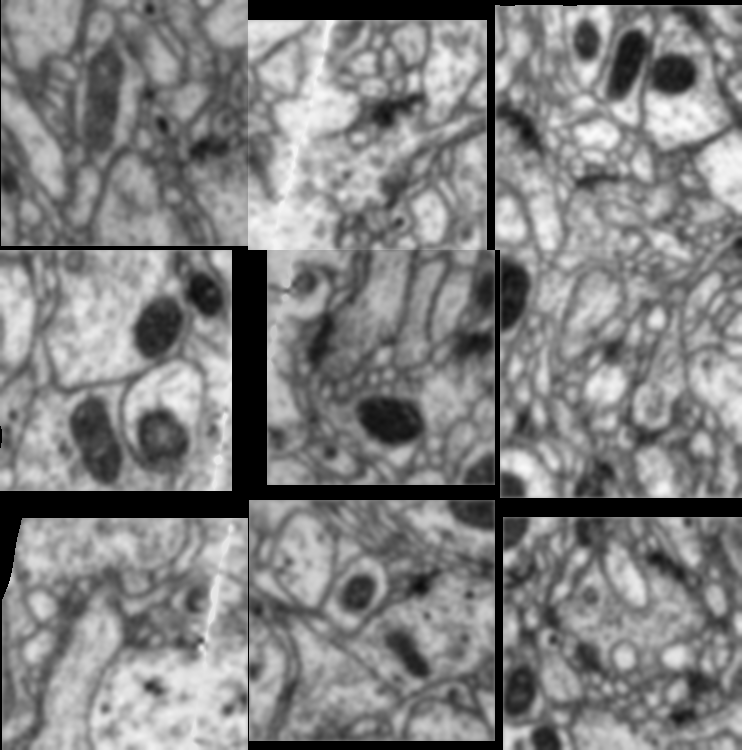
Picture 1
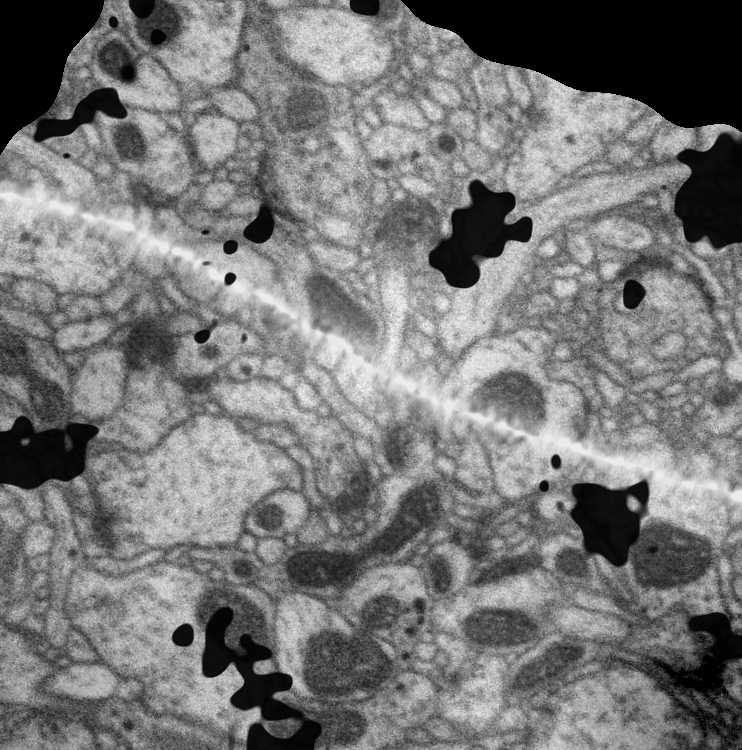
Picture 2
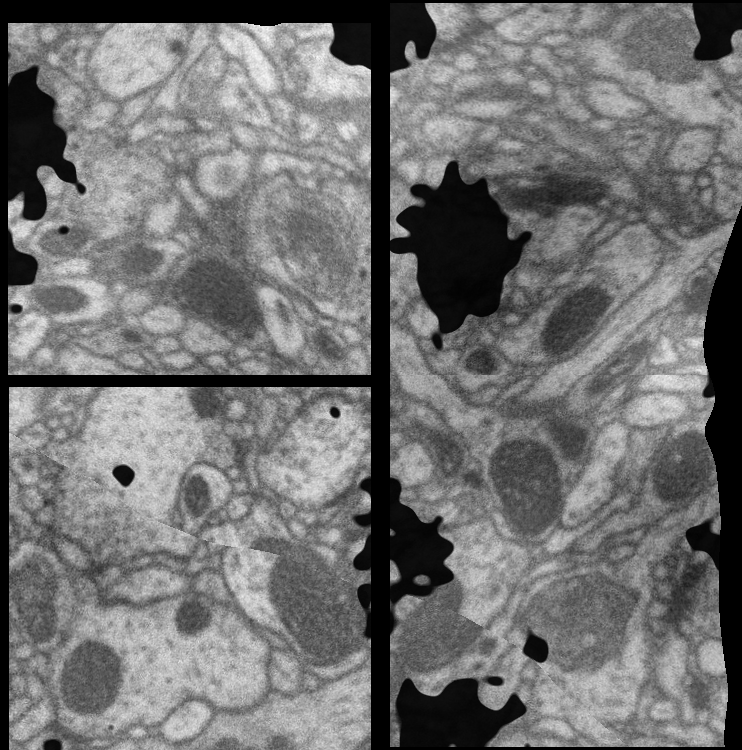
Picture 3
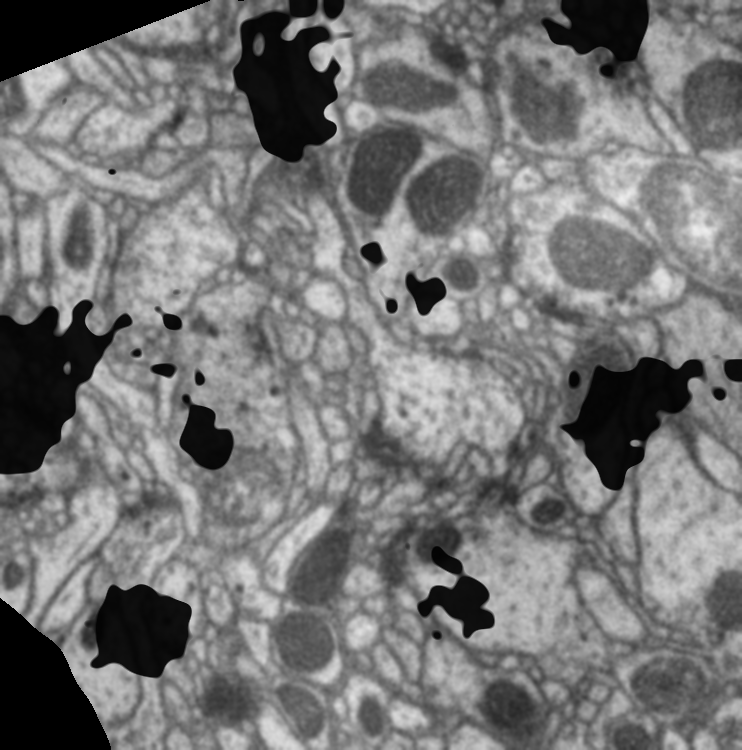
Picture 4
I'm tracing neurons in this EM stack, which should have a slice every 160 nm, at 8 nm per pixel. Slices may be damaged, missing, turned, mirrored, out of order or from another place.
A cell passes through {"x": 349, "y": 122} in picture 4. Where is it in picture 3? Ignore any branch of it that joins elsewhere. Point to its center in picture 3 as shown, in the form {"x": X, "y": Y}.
{"x": 598, "y": 483}

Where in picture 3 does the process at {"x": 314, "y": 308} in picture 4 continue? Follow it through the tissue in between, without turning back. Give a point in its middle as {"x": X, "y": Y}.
{"x": 480, "y": 369}

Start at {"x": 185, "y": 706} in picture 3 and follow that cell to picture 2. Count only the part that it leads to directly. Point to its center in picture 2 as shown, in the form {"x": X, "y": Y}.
{"x": 86, "y": 682}

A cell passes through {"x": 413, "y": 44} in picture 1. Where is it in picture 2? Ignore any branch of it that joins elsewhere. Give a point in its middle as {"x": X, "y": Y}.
{"x": 35, "y": 295}

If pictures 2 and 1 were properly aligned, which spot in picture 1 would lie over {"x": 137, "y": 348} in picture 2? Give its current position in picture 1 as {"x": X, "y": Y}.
{"x": 397, "y": 125}

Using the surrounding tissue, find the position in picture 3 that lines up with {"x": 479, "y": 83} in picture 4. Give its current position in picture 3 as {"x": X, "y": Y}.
{"x": 603, "y": 557}

